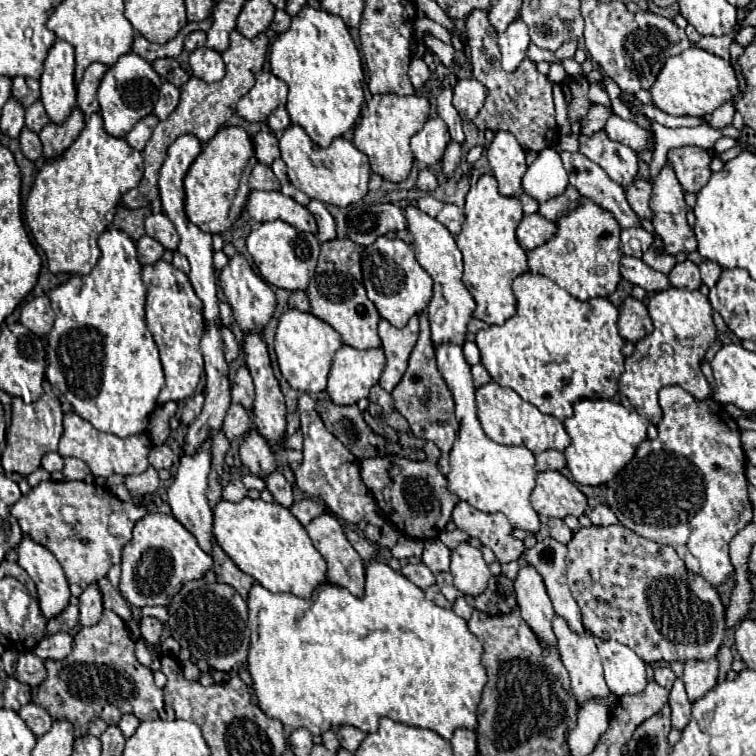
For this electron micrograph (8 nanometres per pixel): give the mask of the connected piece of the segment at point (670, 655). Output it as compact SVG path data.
M615 524L615 526L589 526L589 528L579 528L575 534L573 534L573 540L567 544L569 552L567 552L567 584L573 592L573 598L577 600L581 612L583 612L583 624L585 628L597 636L597 638L603 638L603 640L617 640L625 646L629 646L641 660L645 660L647 664L651 662L659 662L659 660L665 660L665 662L675 662L675 660L709 660L717 654L721 642L723 642L723 630L725 630L725 608L719 600L719 594L717 590L703 578L699 578L697 574L691 574L685 566L683 566L683 560L675 554L675 550L671 546L665 546L665 544L657 544L653 540L647 540L631 530L627 530L625 526L621 524Z

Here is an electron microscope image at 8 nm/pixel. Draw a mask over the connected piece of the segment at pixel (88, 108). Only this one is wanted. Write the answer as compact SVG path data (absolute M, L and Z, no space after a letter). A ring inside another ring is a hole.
M91 64L85 74L83 80L77 86L77 106L79 110L85 114L85 118L89 118L91 114L95 114L99 110L99 102L97 102L97 88L101 84L103 74L107 72L105 64Z

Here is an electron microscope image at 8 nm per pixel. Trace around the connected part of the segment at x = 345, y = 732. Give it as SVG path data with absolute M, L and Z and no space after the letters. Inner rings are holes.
M341 726L341 728L337 730L337 738L339 738L339 742L341 742L341 746L343 746L345 750L355 752L355 750L359 748L359 744L363 742L365 732L361 732L361 730L355 728L355 726Z

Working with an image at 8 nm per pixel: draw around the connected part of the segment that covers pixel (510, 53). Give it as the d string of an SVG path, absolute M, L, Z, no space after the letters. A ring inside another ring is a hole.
M515 20L503 34L499 34L501 48L501 66L505 72L515 72L521 60L525 58L525 50L529 46L529 30L527 24Z

